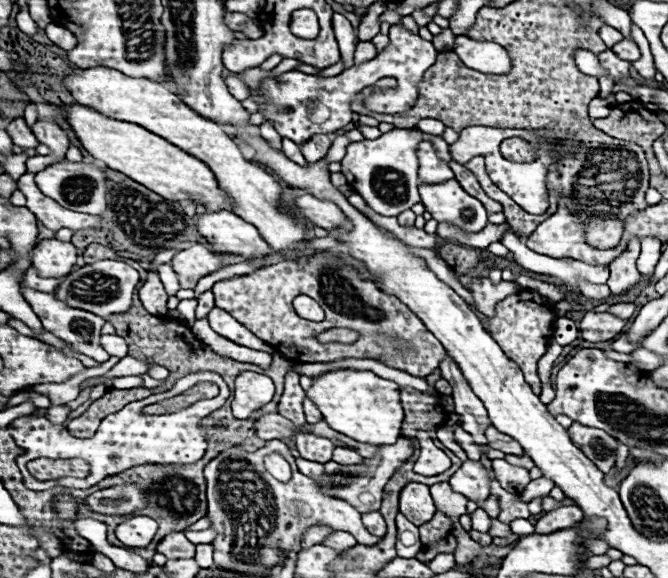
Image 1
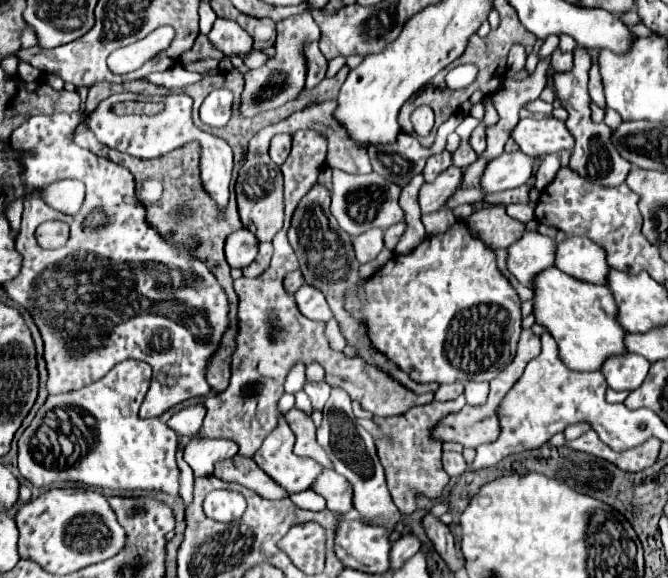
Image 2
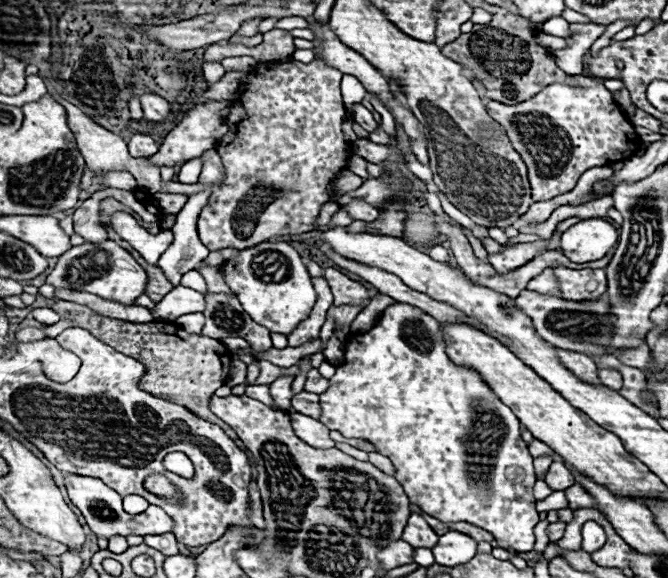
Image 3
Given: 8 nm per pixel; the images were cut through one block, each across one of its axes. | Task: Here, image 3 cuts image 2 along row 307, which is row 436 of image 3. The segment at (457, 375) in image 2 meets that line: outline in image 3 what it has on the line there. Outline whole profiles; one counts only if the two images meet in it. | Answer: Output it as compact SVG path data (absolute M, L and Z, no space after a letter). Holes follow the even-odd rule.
M396 302L382 312L380 320L374 324L372 330L354 334L352 340L346 342L346 362L336 368L336 374L330 378L330 388L324 394L320 394L320 406L322 406L320 422L324 426L328 426L330 430L338 430L346 438L364 438L376 446L376 452L380 452L392 460L392 464L396 468L396 480L404 486L406 496L410 498L412 504L418 504L426 514L430 514L442 522L468 522L478 528L484 528L500 544L506 544L506 546L514 548L516 552L530 552L534 548L534 526L540 520L538 510L536 510L536 498L532 494L536 476L534 476L534 464L532 464L534 458L528 454L528 446L520 438L520 422L514 416L514 412L492 394L492 390L486 386L486 382L482 382L478 372L450 362L450 358L444 352L444 340L440 336L438 320L434 320L420 308Z

